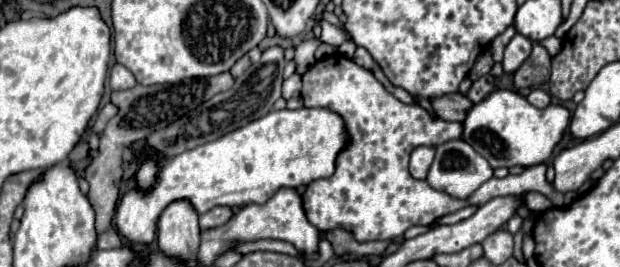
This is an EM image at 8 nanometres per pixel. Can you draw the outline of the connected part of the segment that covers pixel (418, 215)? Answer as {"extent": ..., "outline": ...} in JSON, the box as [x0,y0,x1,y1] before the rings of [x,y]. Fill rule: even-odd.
{"extent":[302,53,564,243],"outline":[[[334,53],[326,59],[316,61],[302,77],[302,99],[304,99],[304,107],[326,107],[332,109],[336,113],[340,113],[344,117],[348,135],[352,137],[352,143],[348,145],[348,149],[344,149],[344,153],[340,153],[338,161],[336,161],[336,173],[328,179],[316,179],[308,185],[306,193],[304,193],[304,209],[308,213],[308,219],[312,221],[312,225],[316,225],[320,231],[330,231],[336,227],[342,227],[346,231],[350,231],[356,241],[364,243],[364,241],[376,241],[376,239],[396,239],[402,237],[406,229],[414,227],[414,225],[430,225],[432,221],[436,221],[442,215],[454,213],[462,207],[469,205],[481,206],[494,197],[506,197],[506,195],[522,195],[526,191],[538,191],[549,198],[555,207],[564,206],[564,194],[557,192],[546,179],[546,171],[548,165],[534,165],[524,169],[524,173],[520,175],[508,175],[504,179],[488,179],[484,185],[477,189],[470,199],[456,199],[450,197],[444,191],[436,191],[432,189],[426,181],[418,181],[408,173],[408,159],[412,149],[420,147],[420,145],[440,145],[444,141],[450,139],[462,139],[462,125],[460,123],[448,123],[442,119],[434,119],[424,107],[420,105],[406,105],[402,101],[398,101],[392,93],[386,91],[386,87],[364,67],[356,65],[352,59]]]}

